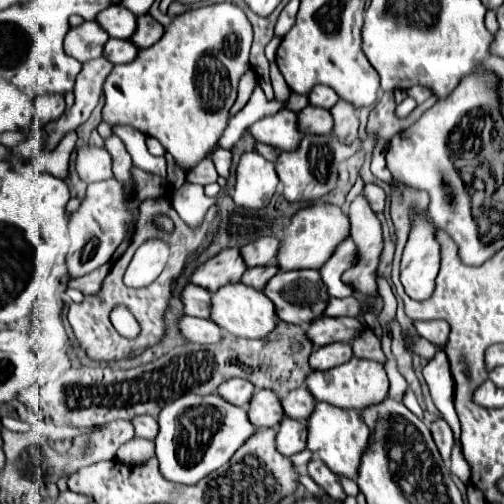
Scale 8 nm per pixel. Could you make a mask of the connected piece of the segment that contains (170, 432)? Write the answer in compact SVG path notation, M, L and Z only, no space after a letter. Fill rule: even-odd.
M218 394L180 396L166 404L158 414L160 432L154 440L160 472L176 484L196 484L216 468L224 466L232 454L248 440L256 428L250 424L246 410L228 404Z

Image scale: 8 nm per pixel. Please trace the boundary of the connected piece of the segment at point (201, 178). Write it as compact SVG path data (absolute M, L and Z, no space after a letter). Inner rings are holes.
M208 158L200 160L200 164L198 164L196 168L190 168L190 170L188 170L188 176L186 176L188 182L192 182L192 184L200 184L200 186L212 184L212 182L216 182L216 178L218 178L218 174L216 174L214 162L208 160Z

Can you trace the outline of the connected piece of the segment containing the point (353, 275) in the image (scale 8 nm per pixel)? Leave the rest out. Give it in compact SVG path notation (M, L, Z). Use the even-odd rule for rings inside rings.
M362 194L352 202L348 210L348 220L350 240L354 240L356 244L356 264L342 274L342 280L352 284L352 288L364 296L376 296L376 268L382 254L380 220L376 218Z

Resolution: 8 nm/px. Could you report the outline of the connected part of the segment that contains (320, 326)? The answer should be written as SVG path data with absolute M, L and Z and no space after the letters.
M320 316L318 320L310 322L310 328L306 330L306 336L316 348L320 348L322 344L350 342L354 336L358 336L360 330L362 330L362 324L356 318Z

